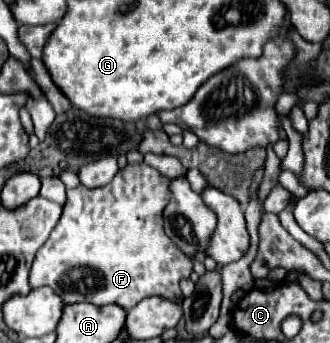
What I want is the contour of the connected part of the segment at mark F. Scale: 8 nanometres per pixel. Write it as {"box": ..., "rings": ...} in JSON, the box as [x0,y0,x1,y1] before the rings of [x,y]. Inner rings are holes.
{"box":[29,164,193,310],"rings":[[[129,164],[125,170],[119,170],[113,182],[109,182],[107,186],[95,190],[77,186],[73,190],[67,190],[67,202],[63,206],[61,220],[53,228],[53,234],[49,236],[45,246],[37,252],[37,258],[33,260],[29,286],[33,290],[49,286],[63,298],[65,304],[117,304],[125,310],[131,310],[133,306],[137,306],[137,302],[149,296],[181,300],[179,280],[189,278],[193,266],[191,260],[173,244],[173,240],[169,236],[163,236],[161,212],[169,202],[167,182],[169,178],[165,178],[147,164]]]}

